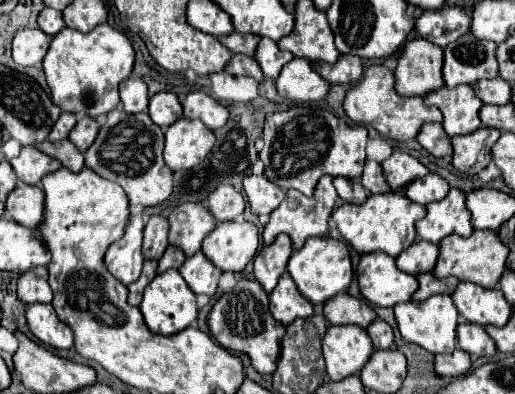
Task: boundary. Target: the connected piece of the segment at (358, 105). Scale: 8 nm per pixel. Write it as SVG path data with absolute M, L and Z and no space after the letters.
M371 65L363 73L361 81L355 87L351 87L345 95L343 107L345 107L347 117L353 123L373 127L379 135L383 135L387 139L393 139L393 141L415 139L415 135L419 133L423 123L443 119L441 111L437 107L431 107L431 109L425 107L423 97L401 97L401 95L397 95L393 83L395 83L395 77L385 65Z

